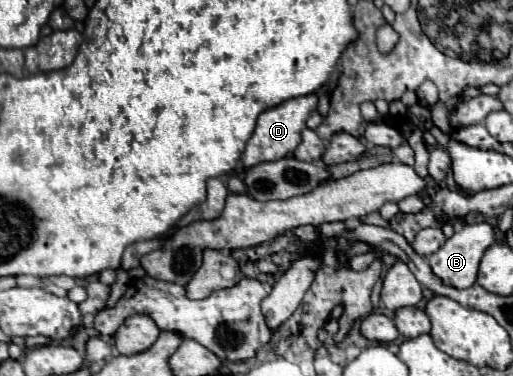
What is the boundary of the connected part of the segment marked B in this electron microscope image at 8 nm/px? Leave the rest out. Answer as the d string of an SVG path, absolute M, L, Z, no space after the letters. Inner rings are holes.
M487 222L465 224L457 228L457 232L451 238L447 238L447 242L435 254L429 256L429 266L433 274L437 274L443 280L443 284L453 288L469 288L477 280L477 268L481 256L493 242L495 242L495 230L491 224Z

